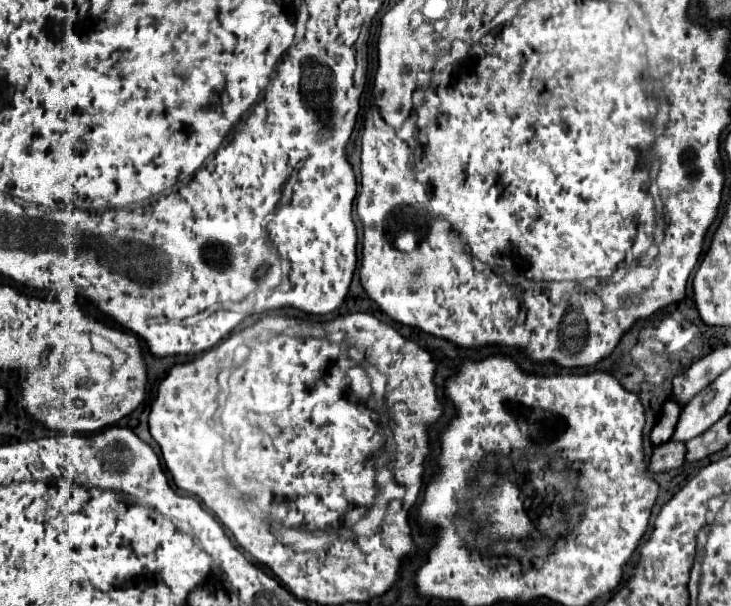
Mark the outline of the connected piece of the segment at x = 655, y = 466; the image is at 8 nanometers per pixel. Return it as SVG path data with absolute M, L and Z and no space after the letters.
M664 443L654 449L650 463L648 463L648 473L668 473L672 469L678 469L684 465L684 455L686 455L686 445L684 443Z

